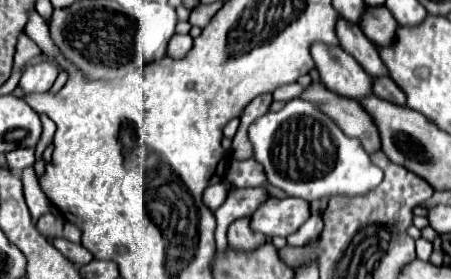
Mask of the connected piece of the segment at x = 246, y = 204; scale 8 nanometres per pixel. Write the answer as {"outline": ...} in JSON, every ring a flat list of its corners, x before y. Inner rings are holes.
{"outline":[[263,187,257,189,233,189,227,197,227,201,215,211,217,217,217,251,225,251,227,245,227,227,245,215,251,215,263,201,267,199,267,191]]}

